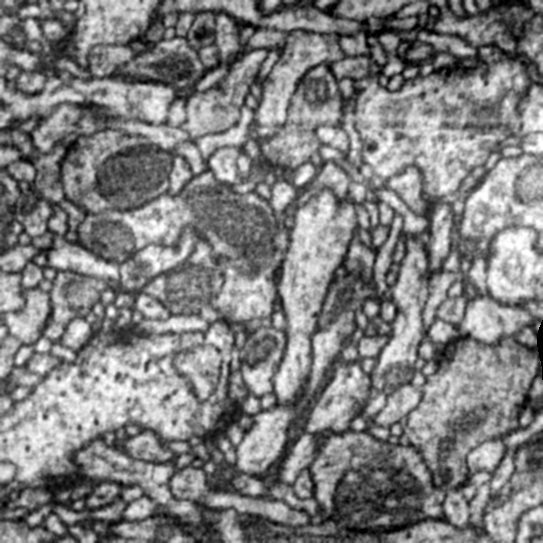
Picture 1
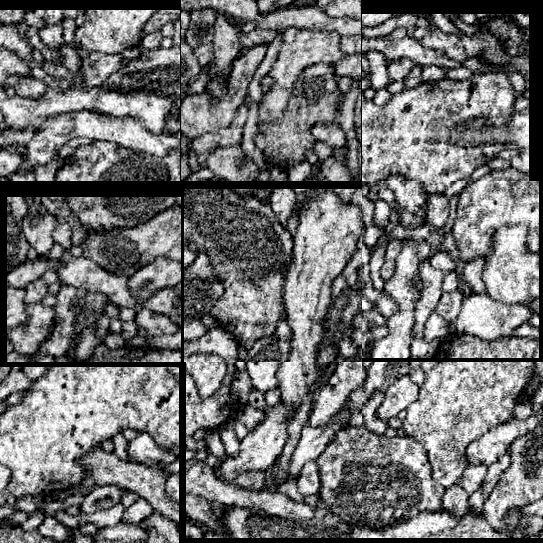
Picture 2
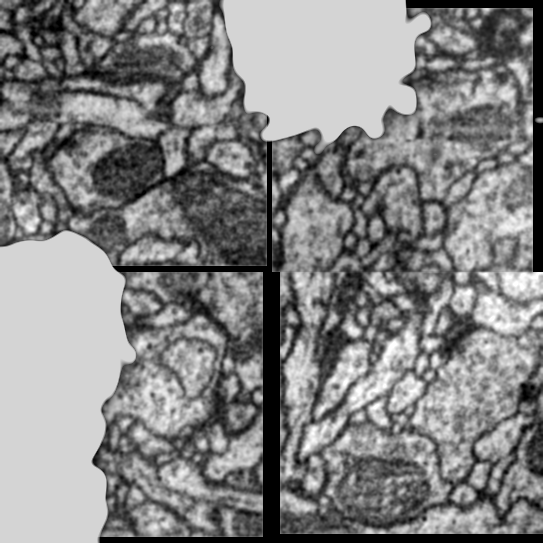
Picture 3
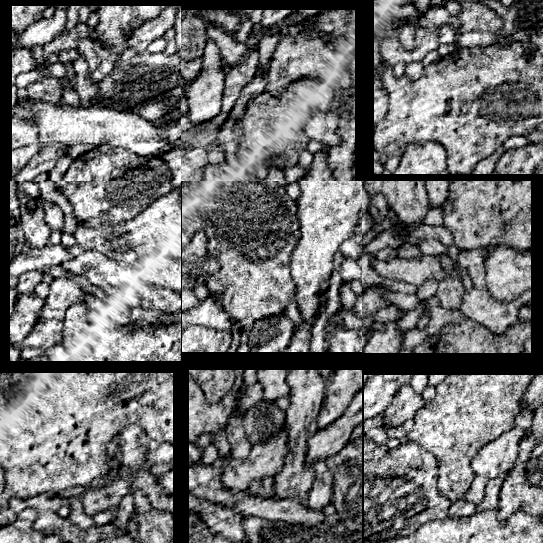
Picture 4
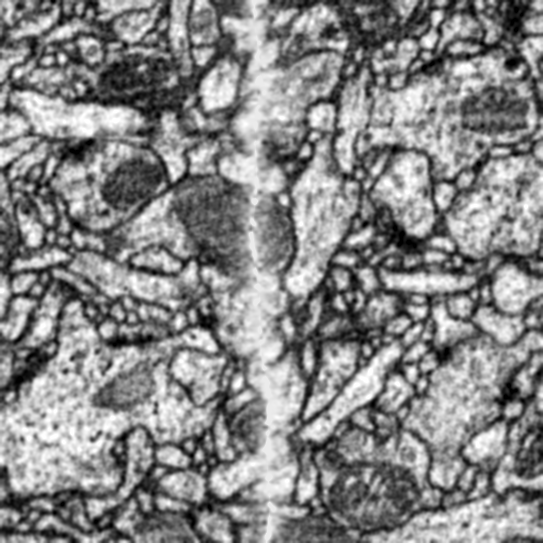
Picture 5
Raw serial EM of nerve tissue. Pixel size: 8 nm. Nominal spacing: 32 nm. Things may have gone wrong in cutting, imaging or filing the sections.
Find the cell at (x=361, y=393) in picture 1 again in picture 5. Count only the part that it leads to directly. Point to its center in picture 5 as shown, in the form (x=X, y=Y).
(x=339, y=359)

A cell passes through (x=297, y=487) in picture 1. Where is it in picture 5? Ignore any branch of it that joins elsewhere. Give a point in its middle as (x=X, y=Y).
(x=307, y=485)

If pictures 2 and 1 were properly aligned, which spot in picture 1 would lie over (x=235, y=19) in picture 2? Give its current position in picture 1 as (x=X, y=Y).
(x=237, y=19)

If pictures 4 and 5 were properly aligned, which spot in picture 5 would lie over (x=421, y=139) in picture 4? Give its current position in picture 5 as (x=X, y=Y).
(x=404, y=148)

